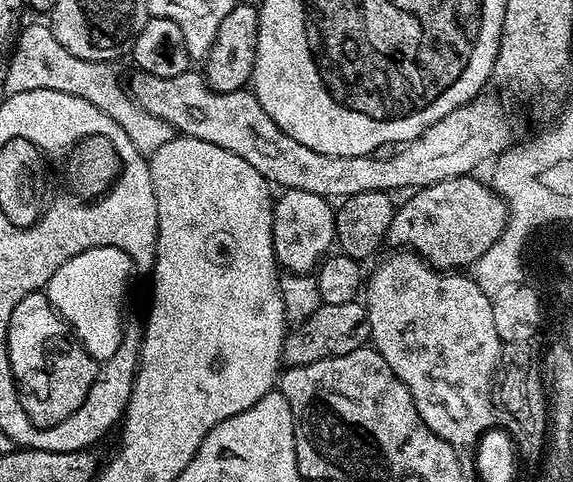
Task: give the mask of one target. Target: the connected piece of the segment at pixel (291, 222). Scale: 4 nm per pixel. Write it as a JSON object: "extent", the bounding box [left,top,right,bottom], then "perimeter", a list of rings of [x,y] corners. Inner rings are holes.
{"extent":[271,190,335,272],"perimeter":[[[284,190],[280,195],[271,209],[275,261],[284,272],[314,272],[335,243],[335,207],[317,193]]]}

